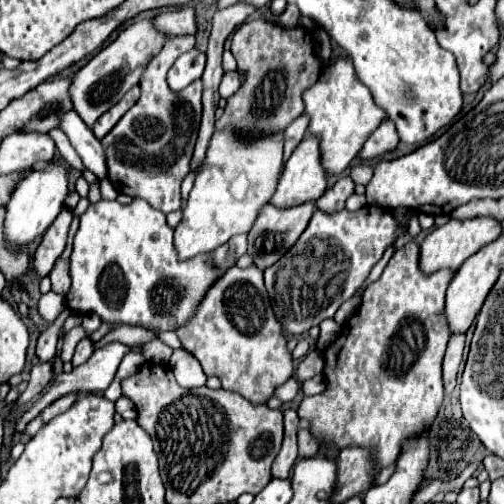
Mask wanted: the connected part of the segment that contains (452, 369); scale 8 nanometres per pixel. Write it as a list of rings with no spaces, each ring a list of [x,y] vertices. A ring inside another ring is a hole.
[[[457,335],[457,337],[451,337],[447,345],[447,353],[443,359],[443,385],[447,395],[455,389],[455,377],[463,355],[463,343],[465,343],[465,335]]]

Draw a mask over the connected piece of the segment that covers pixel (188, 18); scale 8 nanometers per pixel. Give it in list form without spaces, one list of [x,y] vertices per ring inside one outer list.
[[[191,7],[165,11],[153,17],[153,27],[163,35],[195,35],[195,11]]]

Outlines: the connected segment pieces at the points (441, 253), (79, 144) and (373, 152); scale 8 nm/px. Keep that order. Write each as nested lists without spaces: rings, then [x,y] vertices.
[[[477,217],[477,219],[467,219],[467,221],[457,221],[451,219],[449,223],[433,229],[421,243],[421,253],[419,253],[419,269],[425,275],[431,275],[441,269],[457,271],[463,261],[471,255],[475,255],[479,249],[483,249],[487,243],[495,241],[501,235],[501,225],[491,219],[491,217]]]
[[[67,111],[59,117],[59,129],[69,137],[71,145],[83,159],[83,165],[97,179],[105,179],[107,177],[105,151],[103,151],[99,139],[95,139],[93,131],[83,123],[83,119],[79,119],[79,115],[75,111]]]
[[[385,119],[385,121],[369,135],[369,139],[365,141],[365,145],[363,145],[359,157],[361,157],[363,161],[371,161],[371,159],[375,159],[375,157],[379,157],[379,155],[383,155],[383,153],[395,149],[397,143],[399,143],[399,137],[397,137],[395,125],[393,125],[389,119]]]

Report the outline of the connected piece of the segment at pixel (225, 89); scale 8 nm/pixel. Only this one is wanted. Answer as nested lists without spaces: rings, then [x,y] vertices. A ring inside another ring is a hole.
[[[227,71],[223,75],[223,79],[221,79],[221,85],[219,85],[221,97],[231,97],[237,89],[239,89],[239,75],[237,75],[237,71]]]

